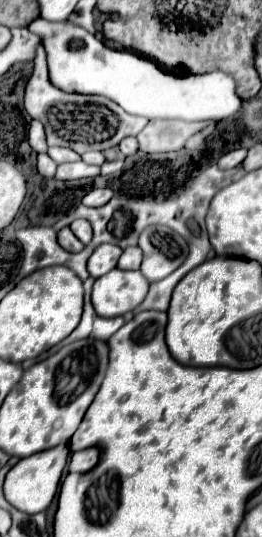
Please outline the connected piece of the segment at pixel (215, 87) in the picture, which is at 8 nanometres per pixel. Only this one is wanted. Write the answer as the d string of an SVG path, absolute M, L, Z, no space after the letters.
M36 19L28 25L32 33L42 39L48 55L50 81L66 93L96 93L112 99L122 109L148 119L226 119L240 111L242 99L236 95L234 79L224 71L210 71L204 75L176 75L162 69L152 59L132 51L108 49L92 33L72 21L50 23Z

